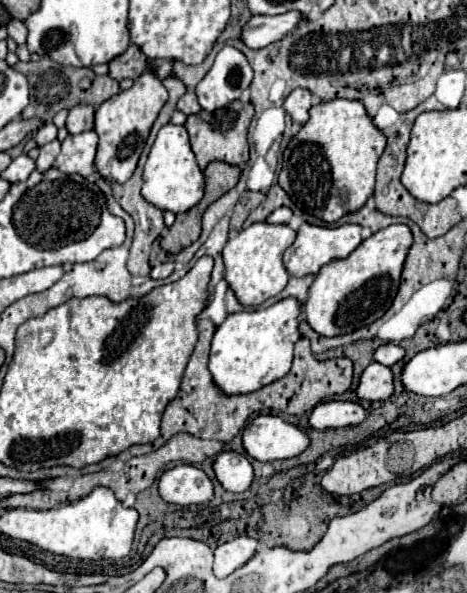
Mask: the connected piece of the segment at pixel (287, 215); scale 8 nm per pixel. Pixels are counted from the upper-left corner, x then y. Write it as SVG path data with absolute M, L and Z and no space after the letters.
M277 207L269 217L267 217L267 223L289 223L293 211L289 207Z

